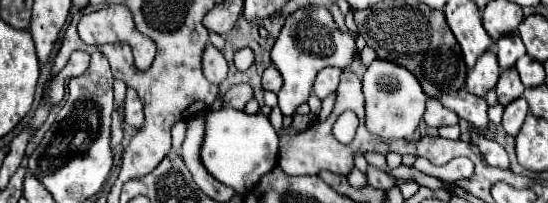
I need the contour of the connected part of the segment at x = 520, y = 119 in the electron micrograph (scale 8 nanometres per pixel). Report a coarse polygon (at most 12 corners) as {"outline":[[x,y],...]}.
{"outline":[[526,99],[504,107],[502,127],[516,135],[528,115]]}

